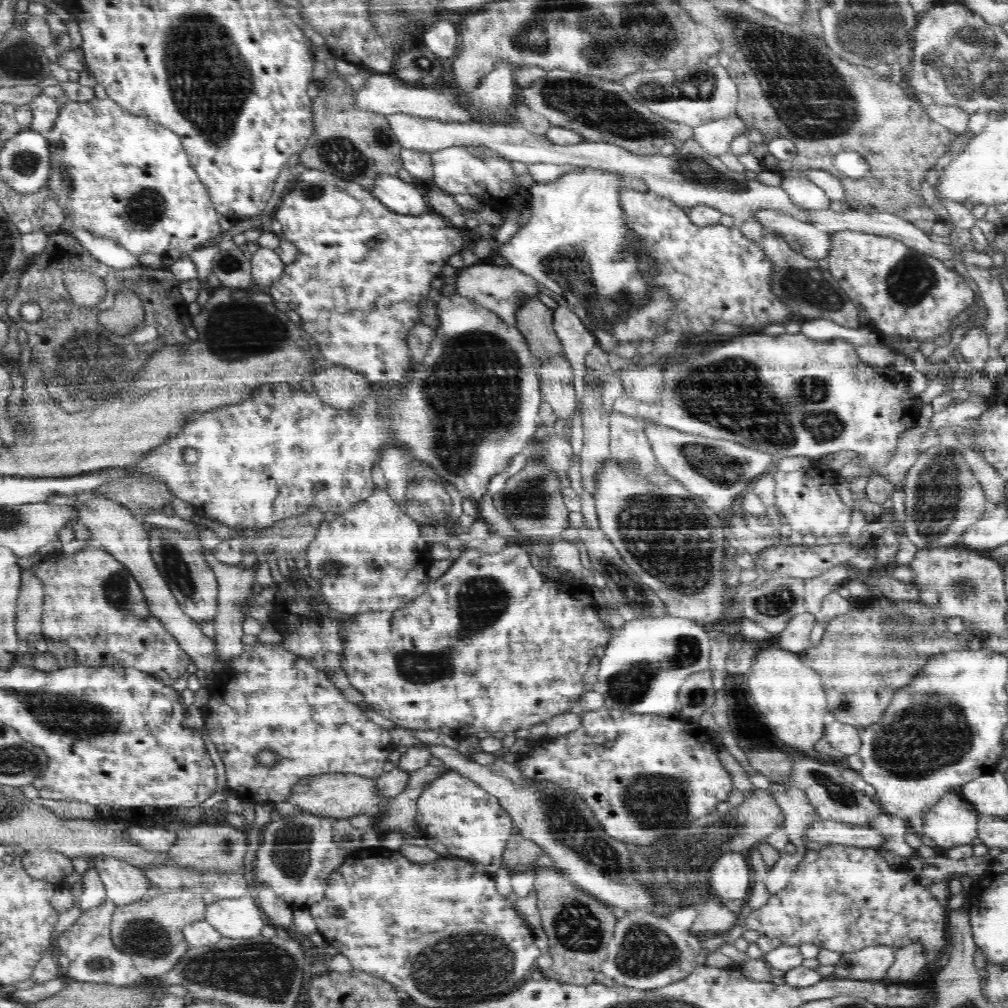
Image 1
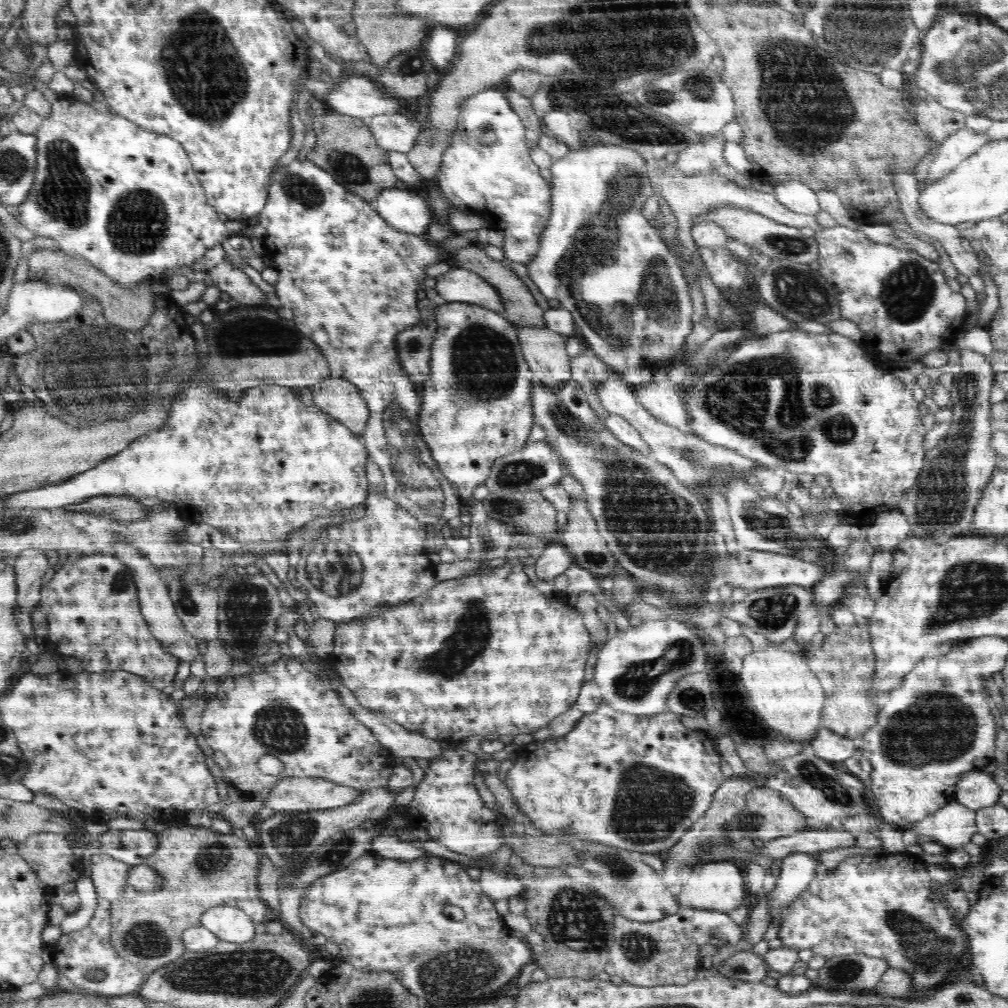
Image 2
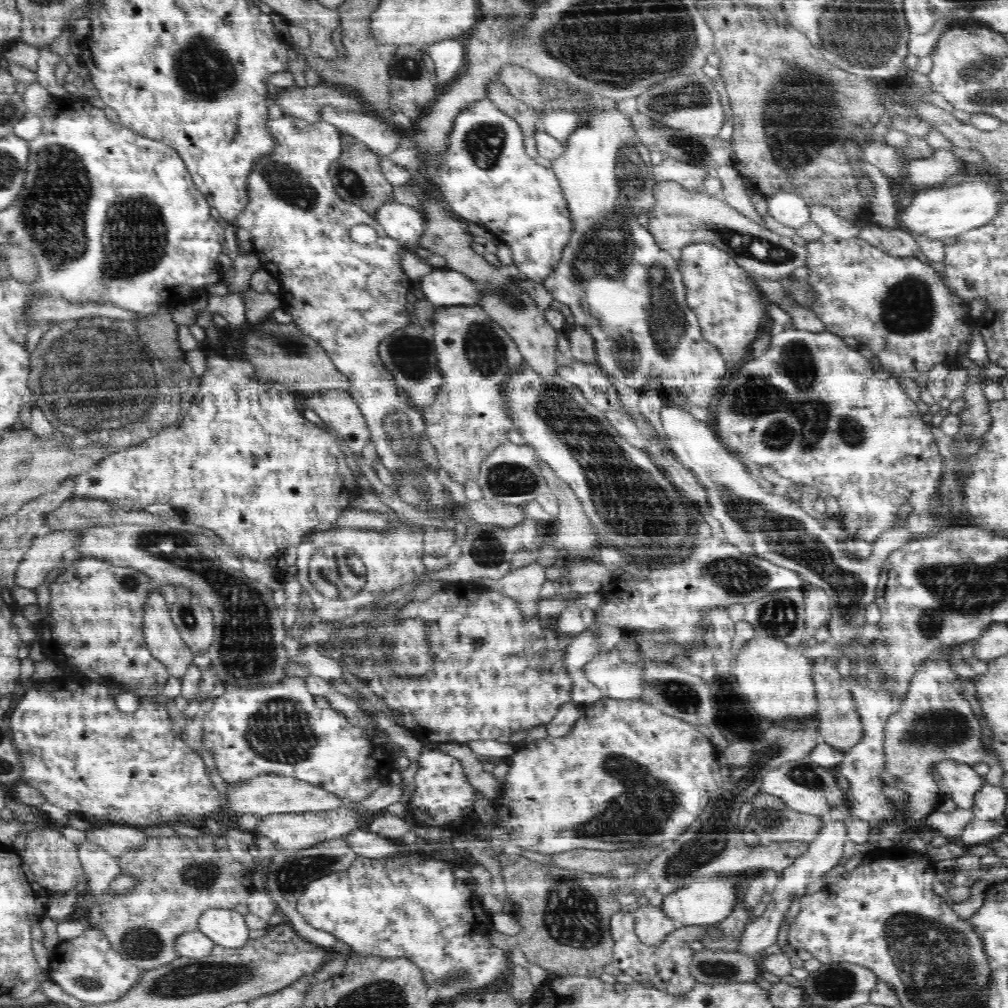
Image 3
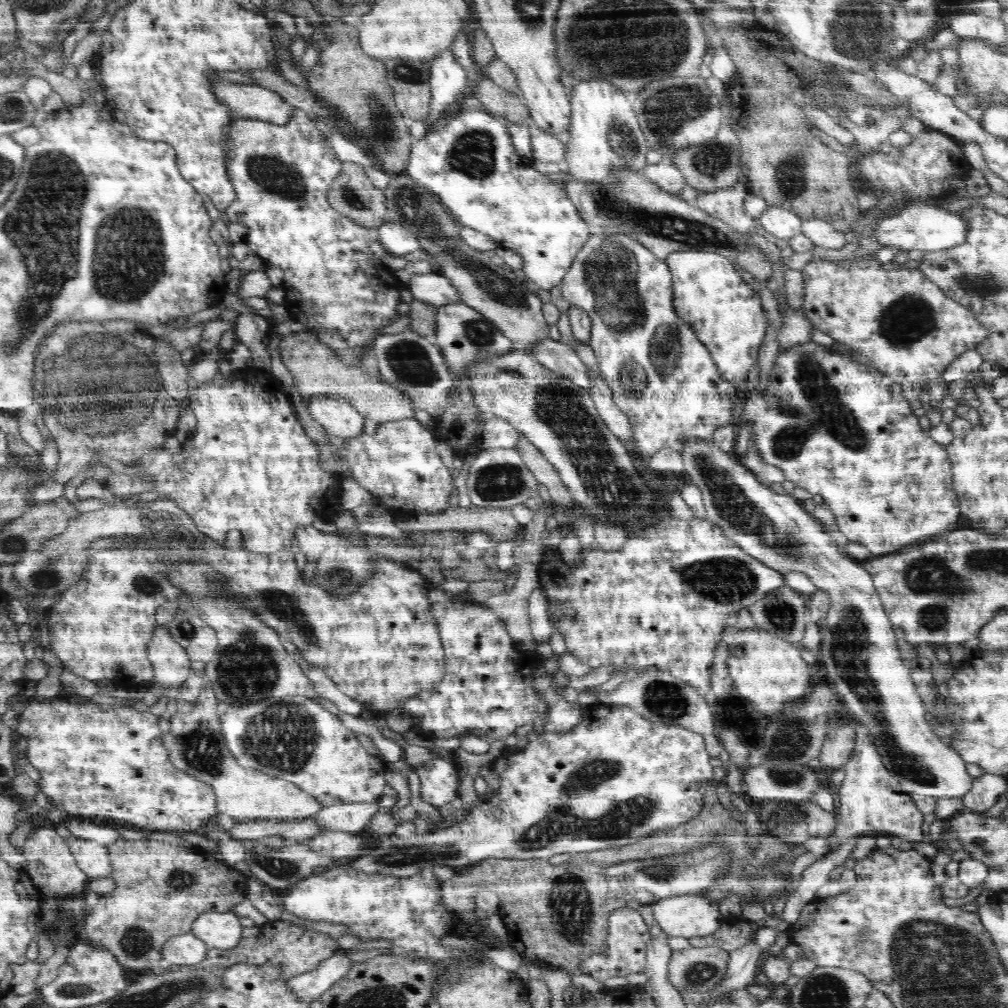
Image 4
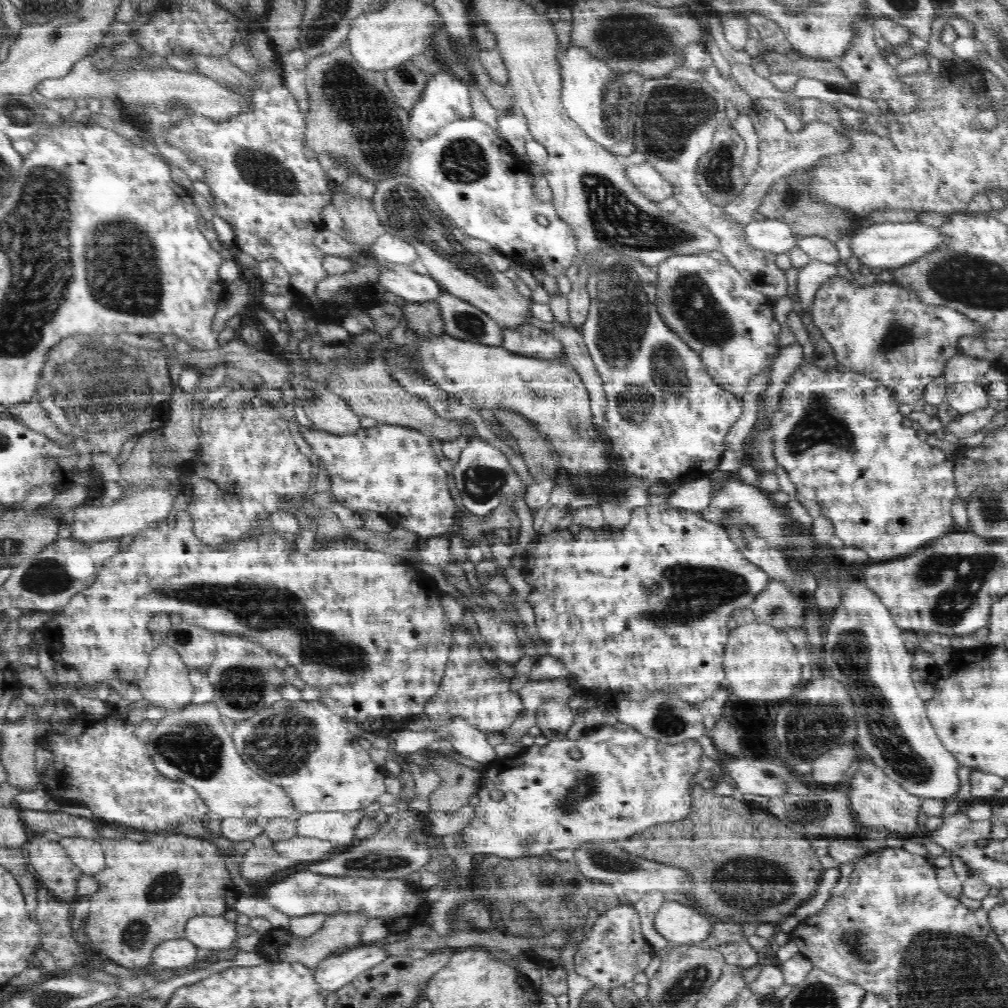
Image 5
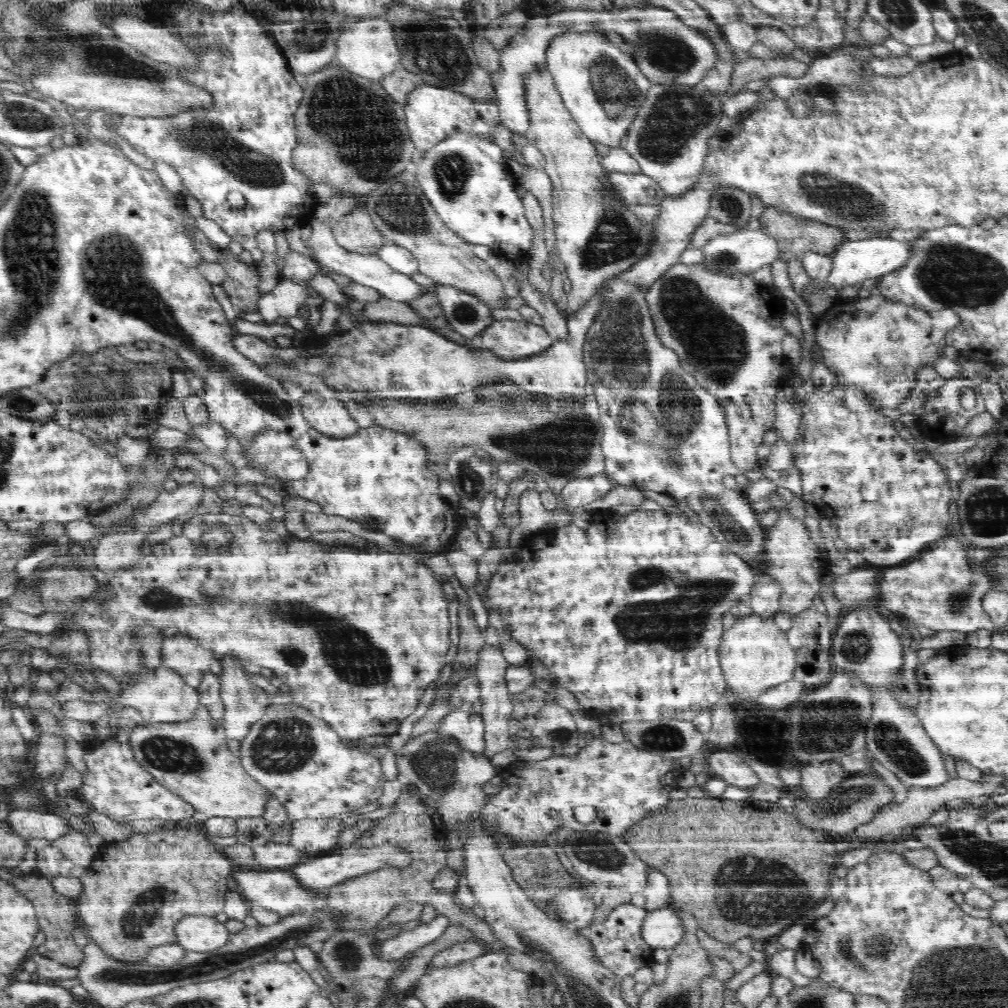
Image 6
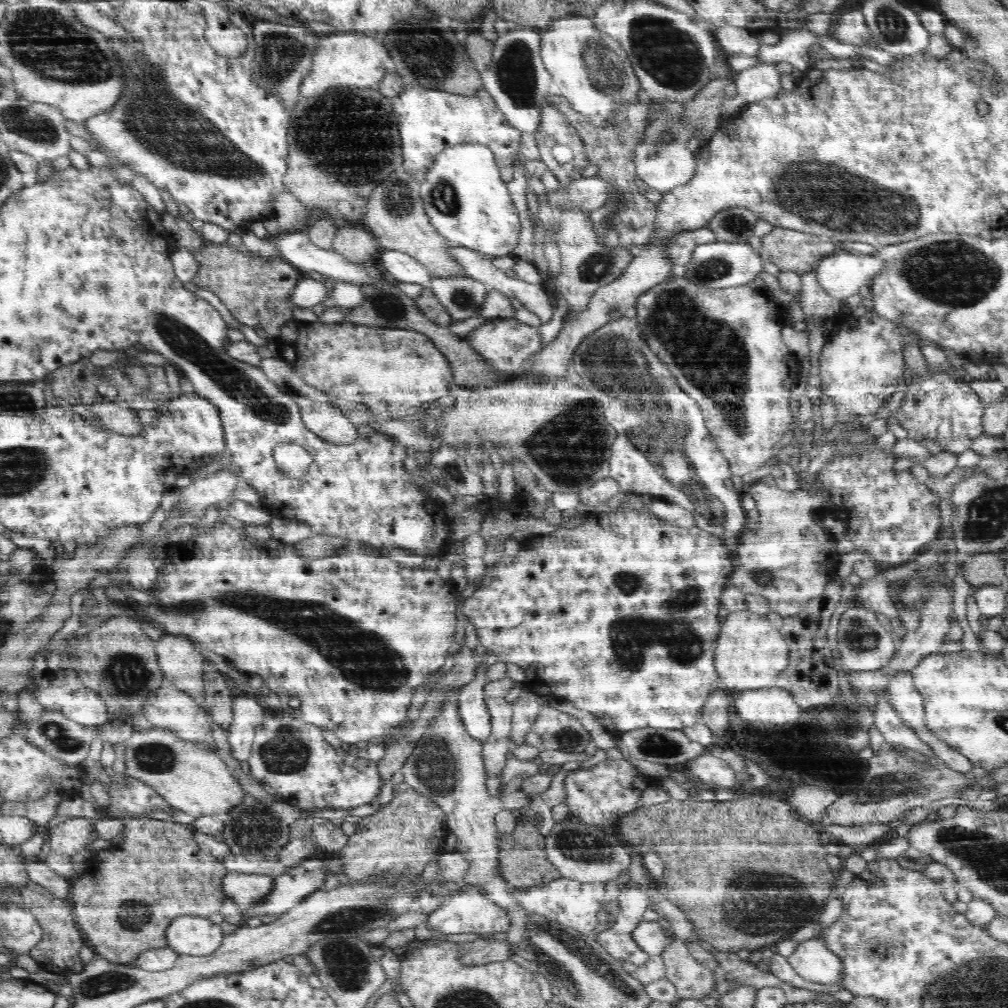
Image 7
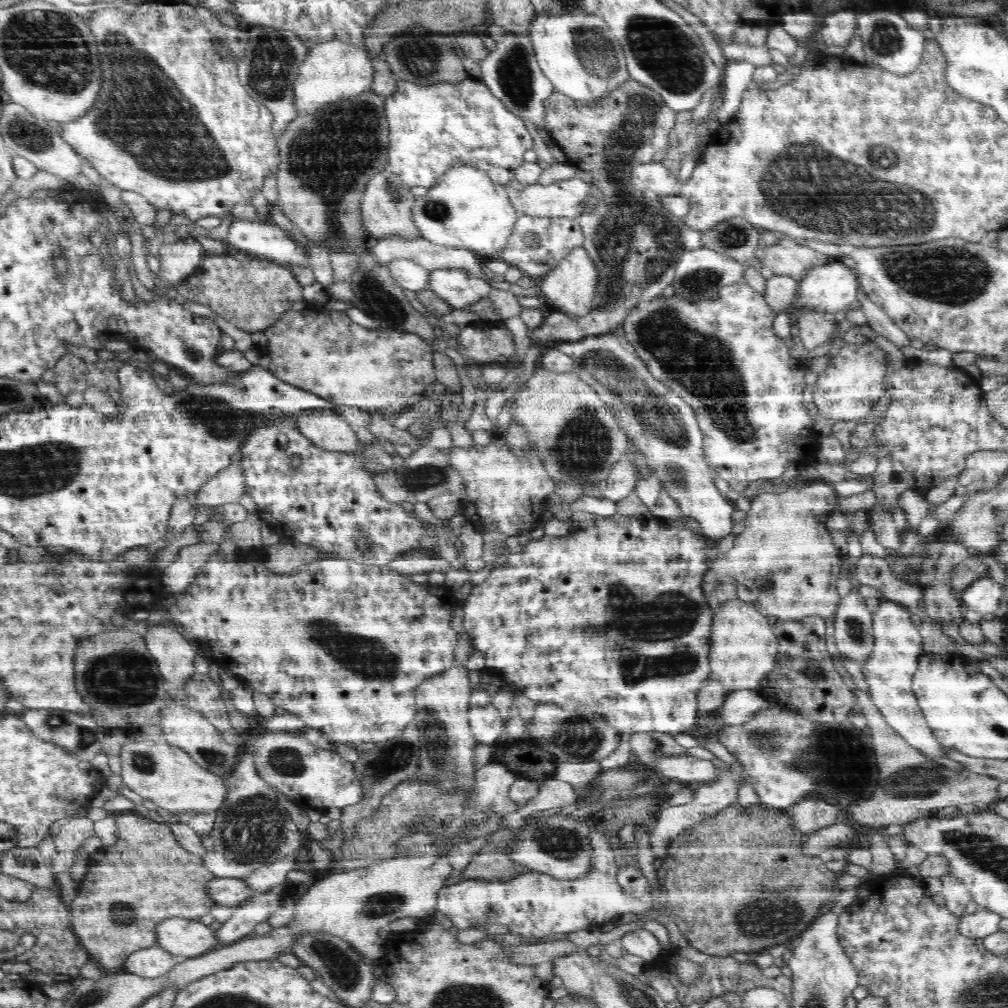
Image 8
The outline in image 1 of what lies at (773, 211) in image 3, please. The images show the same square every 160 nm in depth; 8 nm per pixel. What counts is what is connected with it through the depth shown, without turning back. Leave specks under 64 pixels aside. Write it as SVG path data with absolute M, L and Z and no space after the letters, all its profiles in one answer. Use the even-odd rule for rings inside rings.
M804 175L784 176L781 184L788 197L801 209L826 210L831 204L824 191Z

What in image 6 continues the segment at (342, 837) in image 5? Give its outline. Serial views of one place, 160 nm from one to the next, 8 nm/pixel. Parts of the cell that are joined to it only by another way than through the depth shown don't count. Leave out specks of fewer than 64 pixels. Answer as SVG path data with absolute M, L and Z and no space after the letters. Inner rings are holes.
M342 817L293 820L289 844L309 856L336 849L339 834L344 828Z

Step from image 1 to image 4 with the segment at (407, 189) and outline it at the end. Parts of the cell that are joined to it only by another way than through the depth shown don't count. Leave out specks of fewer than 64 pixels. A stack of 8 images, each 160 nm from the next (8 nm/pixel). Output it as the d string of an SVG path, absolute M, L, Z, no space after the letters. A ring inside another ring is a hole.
M388 220L377 228L379 236L377 240L395 259L401 259L408 253L419 250L419 242L416 236L405 226L402 220L392 222Z

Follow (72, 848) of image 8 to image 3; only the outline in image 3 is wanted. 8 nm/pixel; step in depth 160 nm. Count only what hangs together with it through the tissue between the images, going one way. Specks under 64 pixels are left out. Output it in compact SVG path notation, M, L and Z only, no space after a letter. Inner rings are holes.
M88 840L77 846L77 853L85 872L88 894L99 900L108 892L114 878L122 875L121 866L115 857Z

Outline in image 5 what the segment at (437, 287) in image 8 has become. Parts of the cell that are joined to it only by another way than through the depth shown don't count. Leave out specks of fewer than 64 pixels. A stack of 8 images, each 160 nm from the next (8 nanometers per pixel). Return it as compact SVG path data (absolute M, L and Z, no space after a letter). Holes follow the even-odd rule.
M446 292L435 301L439 304L446 336L493 347L501 346L503 329L483 310Z

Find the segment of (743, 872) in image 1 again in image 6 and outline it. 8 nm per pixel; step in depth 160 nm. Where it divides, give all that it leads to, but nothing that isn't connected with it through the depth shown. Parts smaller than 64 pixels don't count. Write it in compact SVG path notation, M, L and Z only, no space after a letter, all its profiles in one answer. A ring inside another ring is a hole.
M664 906L646 913L641 935L646 944L654 948L674 948L684 936L685 926L677 917L677 911L673 907Z

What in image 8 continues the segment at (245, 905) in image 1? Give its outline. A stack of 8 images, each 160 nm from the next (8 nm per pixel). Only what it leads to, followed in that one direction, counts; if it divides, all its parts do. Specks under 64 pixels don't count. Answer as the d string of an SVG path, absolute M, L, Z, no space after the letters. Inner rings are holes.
M170 917L155 928L157 945L174 955L198 957L216 949L215 932L198 920Z

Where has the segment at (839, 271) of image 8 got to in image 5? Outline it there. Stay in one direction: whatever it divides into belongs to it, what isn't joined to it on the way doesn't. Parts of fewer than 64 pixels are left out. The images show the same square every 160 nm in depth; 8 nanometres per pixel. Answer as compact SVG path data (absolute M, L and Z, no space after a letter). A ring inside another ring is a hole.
M918 221L905 223L885 222L857 230L852 235L850 248L861 266L868 268L894 269L914 262L932 252L944 242L945 236L936 227L928 227Z

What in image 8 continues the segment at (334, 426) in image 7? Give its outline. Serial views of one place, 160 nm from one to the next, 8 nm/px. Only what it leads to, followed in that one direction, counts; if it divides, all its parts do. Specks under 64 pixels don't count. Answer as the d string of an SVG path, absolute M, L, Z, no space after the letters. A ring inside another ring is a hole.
M304 410L296 423L297 429L314 446L324 450L355 452L360 443L344 416L332 410Z

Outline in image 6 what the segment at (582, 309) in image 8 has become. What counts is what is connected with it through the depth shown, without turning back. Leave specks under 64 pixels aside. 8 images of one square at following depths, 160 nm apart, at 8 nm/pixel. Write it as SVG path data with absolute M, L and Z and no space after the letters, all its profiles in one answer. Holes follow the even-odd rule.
M547 69L535 71L525 77L526 105L530 114L530 127L526 132L529 144L534 145L546 159L543 169L553 185L552 218L555 224L557 252L563 262L565 274L570 280L570 292L567 293L568 308L566 315L579 311L597 290L604 286L612 276L628 270L641 258L644 258L653 245L653 226L642 224L638 217L616 197L612 185L607 180L608 172L603 169L601 157L593 142L582 133L569 110L564 106L556 89L552 74Z

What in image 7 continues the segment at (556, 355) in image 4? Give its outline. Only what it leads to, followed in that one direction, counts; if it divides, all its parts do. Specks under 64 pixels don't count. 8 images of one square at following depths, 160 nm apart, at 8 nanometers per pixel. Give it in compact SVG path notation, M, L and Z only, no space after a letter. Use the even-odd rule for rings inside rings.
M516 318L491 320L470 331L467 339L470 347L481 354L495 370L507 374L519 374L527 358L542 349L539 327L522 324Z

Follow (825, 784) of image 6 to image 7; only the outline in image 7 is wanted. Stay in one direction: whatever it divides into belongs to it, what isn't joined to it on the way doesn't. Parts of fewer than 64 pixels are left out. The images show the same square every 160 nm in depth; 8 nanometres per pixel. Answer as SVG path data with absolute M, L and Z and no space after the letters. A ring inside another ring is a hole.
M798 785L786 801L794 808L798 819L819 826L822 818L826 818L826 810L836 802L838 796L837 792L824 790L821 786Z

